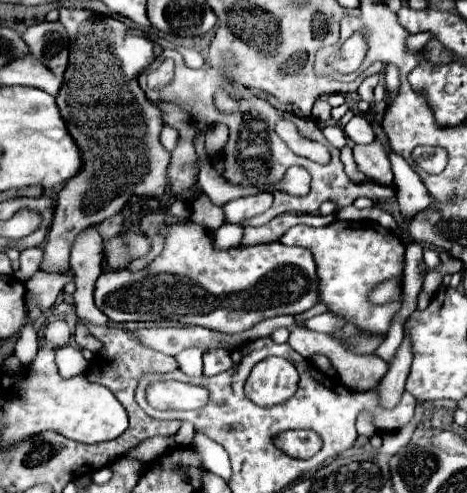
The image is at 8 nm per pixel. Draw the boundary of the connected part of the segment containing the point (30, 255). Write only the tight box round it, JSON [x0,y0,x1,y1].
[16,247,42,279]

